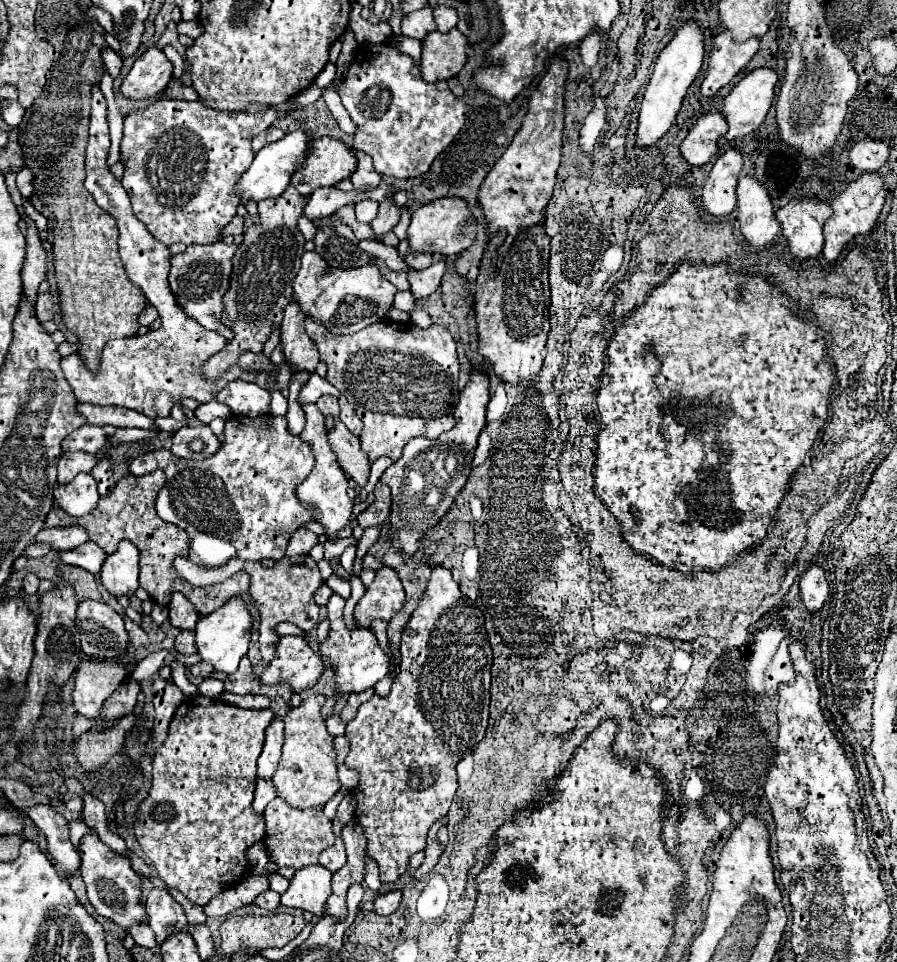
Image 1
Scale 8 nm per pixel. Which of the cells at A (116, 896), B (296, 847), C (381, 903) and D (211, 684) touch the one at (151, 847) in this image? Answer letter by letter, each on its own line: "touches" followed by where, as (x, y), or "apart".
A: apart
B: touches (264, 827)
C: apart
D: touches (209, 697)

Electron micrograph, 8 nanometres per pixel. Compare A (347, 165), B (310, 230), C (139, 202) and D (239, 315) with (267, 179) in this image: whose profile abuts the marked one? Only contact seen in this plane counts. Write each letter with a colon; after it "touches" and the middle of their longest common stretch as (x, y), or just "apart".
A: touches (302, 163)
B: apart
C: touches (239, 178)
D: touches (274, 197)

